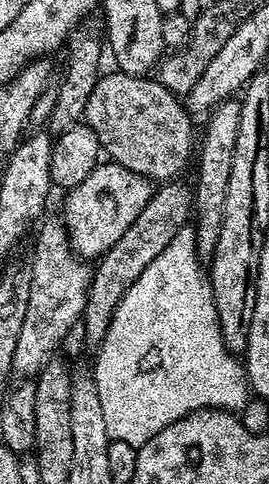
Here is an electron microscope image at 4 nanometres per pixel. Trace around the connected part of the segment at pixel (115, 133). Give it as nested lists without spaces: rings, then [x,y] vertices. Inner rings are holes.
[[[113,71],[114,73],[103,72],[98,78],[96,87],[92,87],[92,96],[88,99],[88,107],[86,108],[86,116],[84,118],[85,124],[92,127],[92,131],[96,131],[96,139],[102,144],[105,156],[109,160],[116,162],[117,165],[123,165],[128,167],[128,171],[136,171],[149,177],[151,181],[155,183],[173,182],[175,179],[181,178],[182,172],[186,169],[186,164],[191,164],[192,158],[196,153],[196,129],[194,133],[194,125],[192,120],[192,114],[185,104],[180,100],[179,94],[168,91],[168,87],[161,85],[156,79],[151,79],[146,75],[128,75],[121,71]]]

